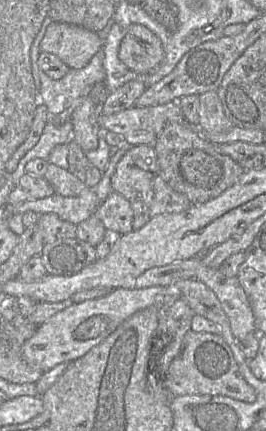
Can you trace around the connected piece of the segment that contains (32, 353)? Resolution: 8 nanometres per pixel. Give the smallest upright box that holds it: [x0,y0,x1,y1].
[22,286,179,372]

